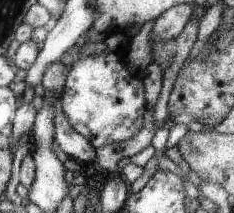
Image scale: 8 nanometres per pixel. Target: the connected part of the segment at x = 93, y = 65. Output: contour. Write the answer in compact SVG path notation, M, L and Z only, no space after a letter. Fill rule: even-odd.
M109 51L104 55L84 56L72 65L63 84L61 108L74 131L85 137L97 150L106 144L129 140L143 128L146 112L145 100L142 77L138 79L128 71L123 53Z

